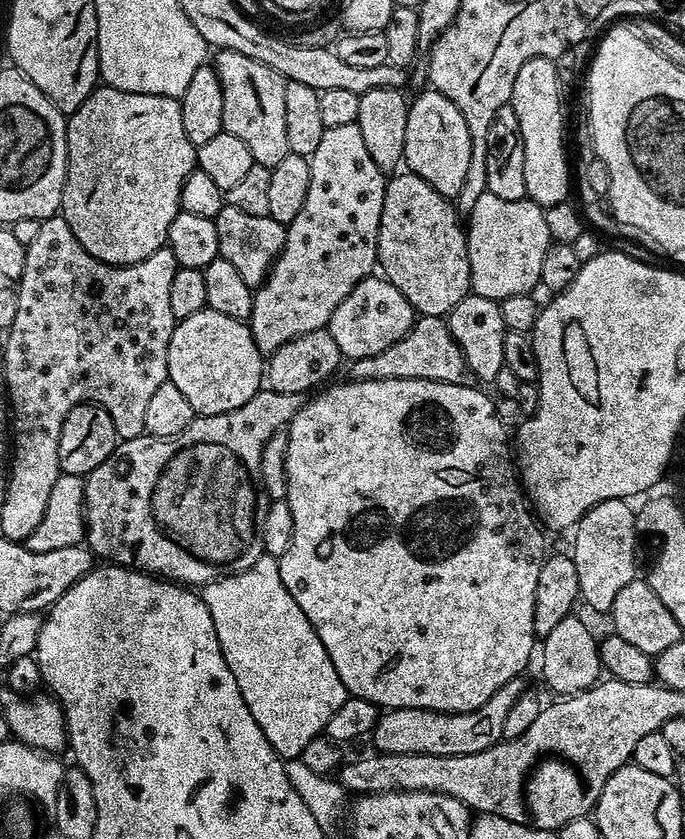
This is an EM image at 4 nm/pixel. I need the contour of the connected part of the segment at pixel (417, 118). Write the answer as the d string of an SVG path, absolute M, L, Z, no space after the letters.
M427 90L408 106L406 118L406 146L403 163L407 171L430 184L442 196L459 197L462 182L466 182L466 170L470 170L470 130L462 110L450 102L441 92Z

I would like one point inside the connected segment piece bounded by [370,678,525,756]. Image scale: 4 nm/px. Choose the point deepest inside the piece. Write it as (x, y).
(419, 731)

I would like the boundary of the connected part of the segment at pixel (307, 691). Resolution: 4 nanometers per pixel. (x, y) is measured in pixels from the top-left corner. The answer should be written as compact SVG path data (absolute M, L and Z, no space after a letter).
M261 554L254 566L203 585L202 599L210 610L226 666L230 674L234 674L234 682L238 682L238 690L254 722L258 722L262 734L266 734L266 742L270 742L272 749L285 761L299 758L309 742L327 729L330 714L338 711L338 706L348 700L349 694L316 631L312 629L312 623L302 614L302 610L298 610L298 604L290 598L281 582L277 557Z

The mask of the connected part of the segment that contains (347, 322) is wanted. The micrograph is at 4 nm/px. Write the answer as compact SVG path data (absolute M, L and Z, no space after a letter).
M371 275L358 282L348 299L338 302L338 310L334 310L327 327L334 342L338 342L341 357L353 361L382 354L382 350L400 339L400 304L402 308L404 303L404 295L386 279Z

